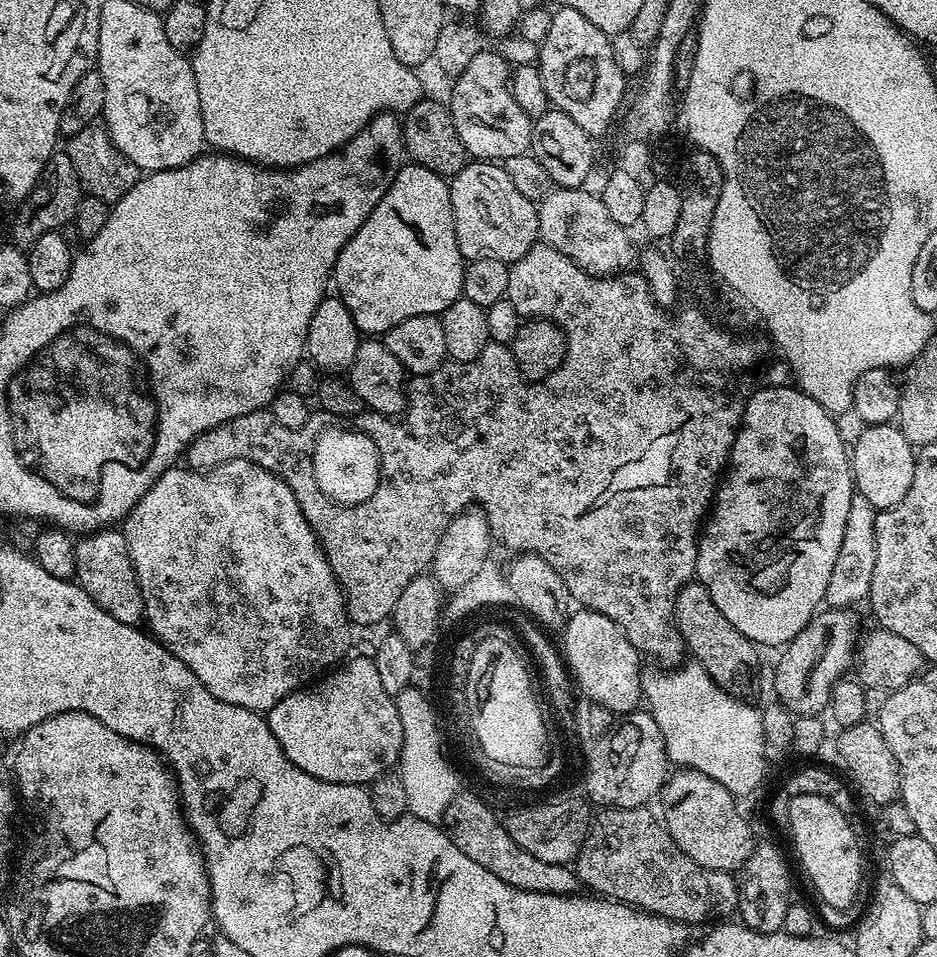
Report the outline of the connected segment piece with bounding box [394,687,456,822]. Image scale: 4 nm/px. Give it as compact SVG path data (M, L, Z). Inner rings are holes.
M407 687L402 689L394 699L398 718L402 718L402 750L398 761L398 775L403 789L406 790L407 815L418 818L422 822L429 822L443 812L444 804L448 803L456 782L452 772L448 770L448 765L440 758L432 712L429 711L429 704L424 703L421 691Z

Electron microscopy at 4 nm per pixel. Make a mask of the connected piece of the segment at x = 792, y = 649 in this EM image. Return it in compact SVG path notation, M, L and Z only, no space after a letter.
M828 608L817 611L816 615L789 644L783 645L780 661L776 664L776 696L796 716L814 716L823 713L832 697L832 687L838 681L845 679L844 672L853 667L856 650L862 639L860 624L856 621L852 608Z

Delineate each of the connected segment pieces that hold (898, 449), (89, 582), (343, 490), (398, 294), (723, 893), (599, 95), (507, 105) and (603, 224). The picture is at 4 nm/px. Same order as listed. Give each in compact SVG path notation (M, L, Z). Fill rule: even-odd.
M895 423L870 425L863 429L864 433L850 448L852 465L852 483L855 491L862 494L876 509L893 508L906 498L906 490L910 490L910 482L914 482L914 466L916 452L906 434Z
M109 526L98 532L89 532L75 541L75 548L75 583L86 590L86 594L90 594L90 598L106 610L106 614L118 618L118 622L139 625L144 620L142 590L138 586L134 562L130 558L123 531Z
M332 428L314 440L312 465L314 478L324 496L336 504L358 505L370 498L380 481L380 455L376 443L362 430Z
M408 162L398 170L386 194L382 194L382 202L374 206L366 222L362 222L350 242L346 242L342 254L338 254L334 269L334 292L346 310L350 310L350 318L354 318L354 326L359 332L380 338L398 326L398 322L406 322L406 318L442 314L455 300L461 299L465 263L464 255L458 250L454 230L449 181L434 170L426 170L426 166Z
M651 807L600 808L574 861L576 879L589 893L631 904L655 916L685 924L720 922L737 911L738 880L733 873L698 866L670 838Z
M557 7L544 41L538 44L538 67L542 86L546 86L549 105L557 112L565 112L586 134L599 138L612 124L620 103L624 100L626 77L614 58L610 37L594 22L589 22L578 10Z
M481 50L474 58L470 58L470 66L462 70L454 86L450 101L454 126L458 130L458 138L462 138L465 153L477 161L502 162L506 158L522 156L529 151L532 142L533 120L522 110L522 106L518 106L518 102L514 102L511 79L512 68L507 60L502 59L499 51Z
M587 187L556 188L549 192L545 200L538 204L538 226L540 240L560 251L566 258L572 259L580 269L591 276L615 276L623 274L633 267L638 260L638 248L632 245L629 229L624 228L610 214L606 214L606 206L595 191L587 192Z

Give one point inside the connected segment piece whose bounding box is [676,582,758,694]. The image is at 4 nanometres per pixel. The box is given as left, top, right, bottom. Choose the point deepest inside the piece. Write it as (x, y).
(727, 656)

